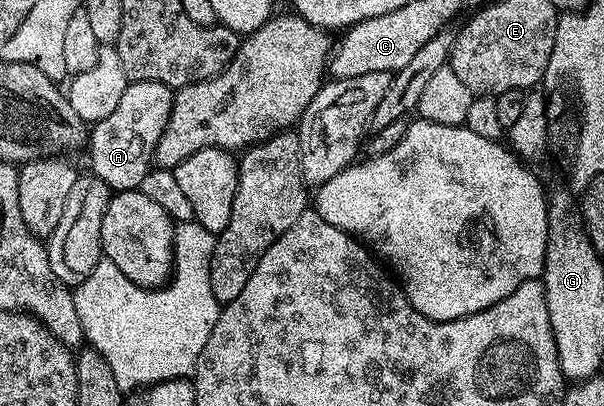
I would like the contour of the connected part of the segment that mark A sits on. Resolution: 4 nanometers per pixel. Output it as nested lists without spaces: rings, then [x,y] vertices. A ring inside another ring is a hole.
[[[130,82],[121,95],[116,110],[89,129],[89,171],[99,176],[114,192],[141,189],[144,178],[154,164],[154,151],[164,134],[164,126],[168,126],[174,94],[175,89],[164,86],[164,82]]]

